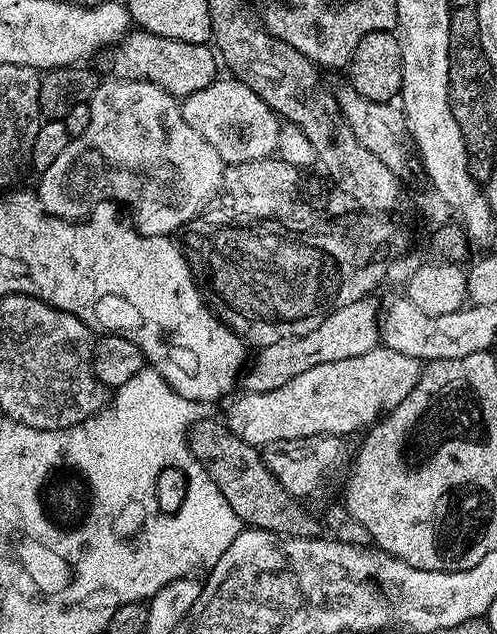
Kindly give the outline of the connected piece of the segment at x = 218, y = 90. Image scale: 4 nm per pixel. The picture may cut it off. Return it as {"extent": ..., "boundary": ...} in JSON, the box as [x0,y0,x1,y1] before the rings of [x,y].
{"extent":[180,79,281,165],"boundary":[[[235,79],[227,80],[212,81],[202,87],[202,91],[194,91],[194,95],[183,98],[180,101],[182,119],[210,143],[228,165],[269,160],[280,144],[281,122],[250,87]]]}

